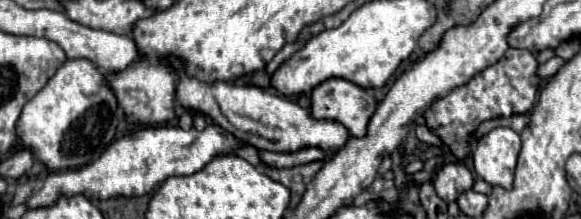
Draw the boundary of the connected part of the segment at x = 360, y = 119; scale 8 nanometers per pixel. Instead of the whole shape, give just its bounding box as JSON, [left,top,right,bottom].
[312,78,376,136]

